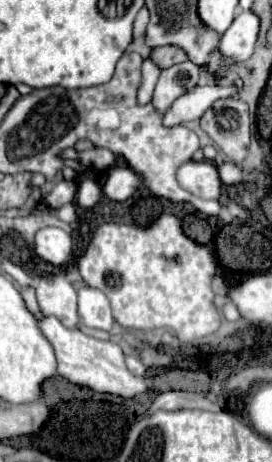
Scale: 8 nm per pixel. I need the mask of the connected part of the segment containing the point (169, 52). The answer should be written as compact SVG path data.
M159 47L159 49L151 49L149 59L151 59L159 69L167 69L167 67L171 67L171 65L177 65L177 63L187 61L187 55L183 53L183 49Z

